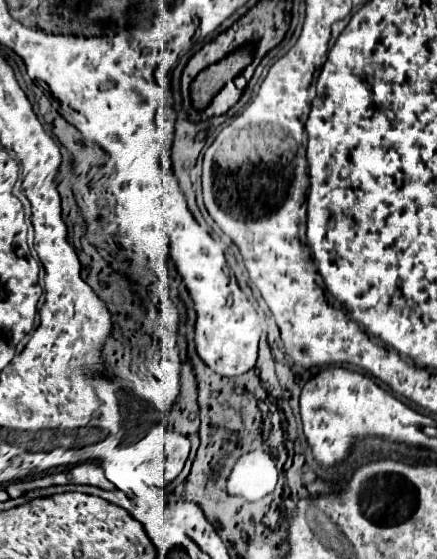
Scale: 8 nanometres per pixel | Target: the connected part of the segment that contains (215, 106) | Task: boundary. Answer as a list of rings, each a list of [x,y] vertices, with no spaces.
[[[221,89],[221,91],[215,95],[215,99],[211,101],[211,105],[205,109],[205,119],[225,113],[231,105],[237,103],[239,95],[241,95],[241,93],[239,93],[237,89]]]

